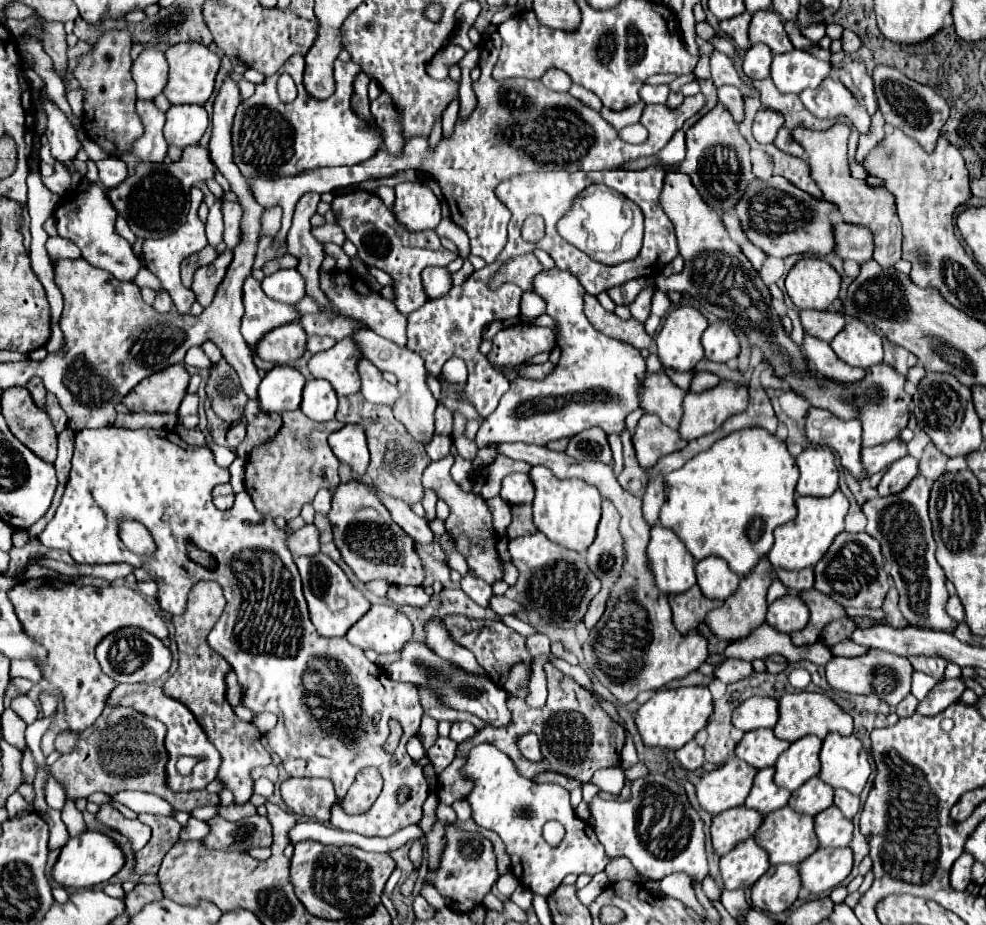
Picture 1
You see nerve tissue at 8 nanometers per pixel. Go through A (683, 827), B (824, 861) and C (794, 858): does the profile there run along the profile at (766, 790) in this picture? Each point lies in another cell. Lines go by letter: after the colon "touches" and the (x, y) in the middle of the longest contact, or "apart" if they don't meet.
A: apart
B: apart
C: touches (775, 810)

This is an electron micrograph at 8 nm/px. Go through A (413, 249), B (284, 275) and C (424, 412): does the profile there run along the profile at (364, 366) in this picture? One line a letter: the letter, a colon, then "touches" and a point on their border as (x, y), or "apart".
A: apart
B: apart
C: touches (373, 363)

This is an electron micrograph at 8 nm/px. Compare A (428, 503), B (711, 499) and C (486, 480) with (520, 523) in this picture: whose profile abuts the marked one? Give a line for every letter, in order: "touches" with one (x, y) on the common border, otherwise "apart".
A: apart
B: apart
C: apart

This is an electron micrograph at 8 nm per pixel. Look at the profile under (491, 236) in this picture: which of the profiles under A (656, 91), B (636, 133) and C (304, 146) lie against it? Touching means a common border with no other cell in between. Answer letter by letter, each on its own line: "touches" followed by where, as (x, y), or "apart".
A: touches (655, 103)
B: touches (632, 142)
C: touches (314, 168)

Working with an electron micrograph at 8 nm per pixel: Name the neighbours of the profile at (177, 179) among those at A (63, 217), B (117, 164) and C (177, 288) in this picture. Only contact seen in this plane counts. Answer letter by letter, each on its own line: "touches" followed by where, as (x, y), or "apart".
A: touches (111, 202)
B: touches (117, 185)
C: touches (180, 224)

